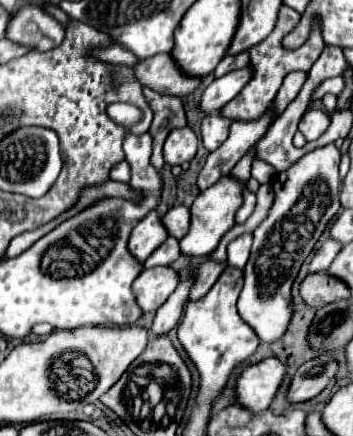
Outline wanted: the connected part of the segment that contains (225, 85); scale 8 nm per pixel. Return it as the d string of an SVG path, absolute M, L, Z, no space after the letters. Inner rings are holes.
M247 65L245 69L231 71L219 79L215 79L205 91L201 99L201 107L205 113L219 111L225 103L229 103L253 77L253 67Z

